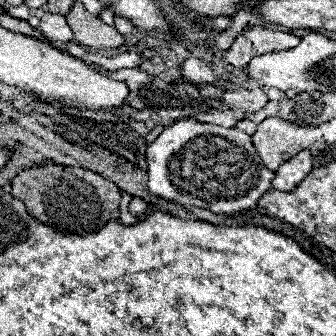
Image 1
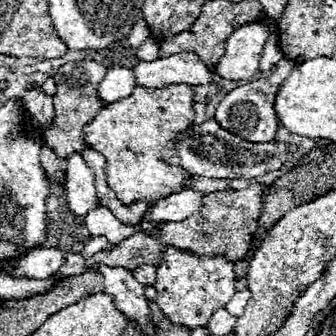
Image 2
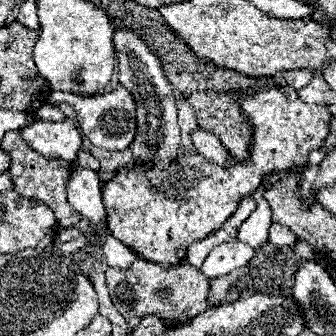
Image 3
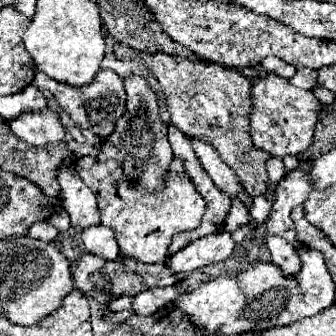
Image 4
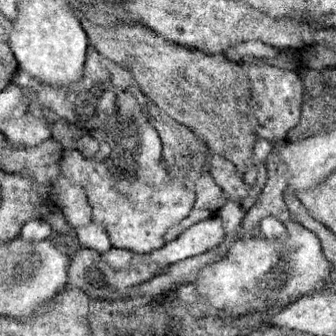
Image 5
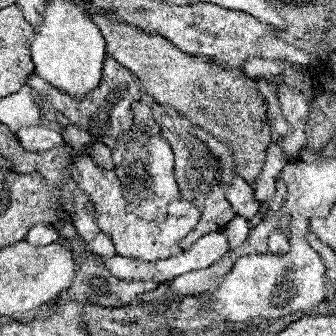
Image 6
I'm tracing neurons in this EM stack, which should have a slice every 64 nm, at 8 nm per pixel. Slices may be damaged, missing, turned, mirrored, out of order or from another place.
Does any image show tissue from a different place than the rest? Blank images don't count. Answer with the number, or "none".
1

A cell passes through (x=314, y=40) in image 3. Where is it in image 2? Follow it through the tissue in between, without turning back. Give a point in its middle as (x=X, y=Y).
(x=293, y=253)

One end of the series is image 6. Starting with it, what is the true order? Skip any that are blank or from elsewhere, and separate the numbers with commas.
6, 5, 4, 2, 3

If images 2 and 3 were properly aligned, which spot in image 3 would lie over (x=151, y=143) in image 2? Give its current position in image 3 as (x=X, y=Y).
(x=166, y=205)

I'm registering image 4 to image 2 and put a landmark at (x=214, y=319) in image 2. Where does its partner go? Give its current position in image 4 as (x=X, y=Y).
(x=304, y=87)

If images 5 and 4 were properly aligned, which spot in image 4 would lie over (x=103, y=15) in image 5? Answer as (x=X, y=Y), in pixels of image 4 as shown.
(x=123, y=23)

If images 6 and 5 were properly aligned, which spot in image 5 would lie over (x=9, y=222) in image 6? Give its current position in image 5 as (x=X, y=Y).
(x=2, y=221)

